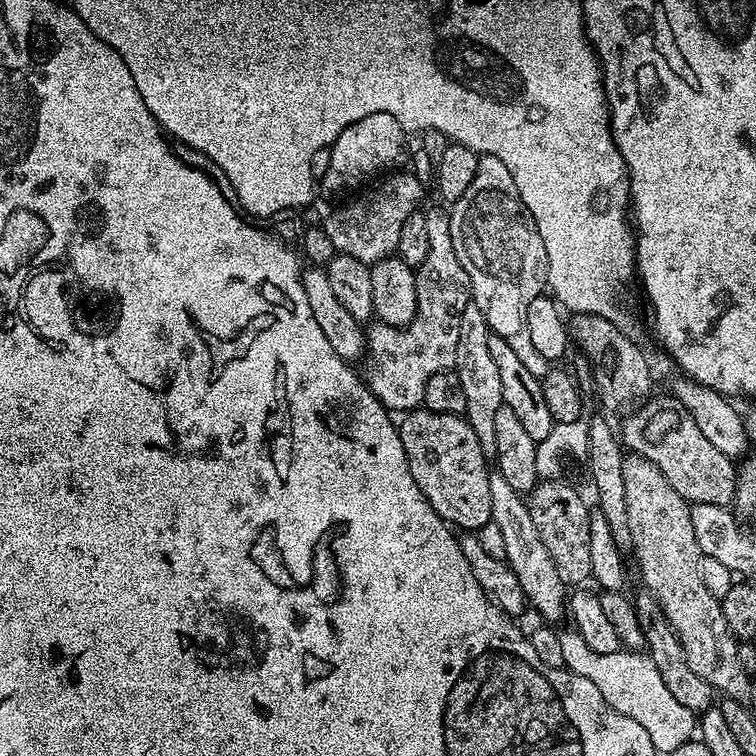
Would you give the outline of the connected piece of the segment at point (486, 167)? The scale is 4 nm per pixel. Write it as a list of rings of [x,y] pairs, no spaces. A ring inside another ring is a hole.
[[[481,155],[478,170],[474,173],[474,182],[470,182],[470,190],[462,194],[462,198],[451,201],[450,238],[454,242],[454,254],[458,254],[458,262],[462,262],[462,270],[470,274],[472,287],[472,303],[485,316],[491,335],[503,338],[512,347],[514,354],[530,370],[530,374],[543,378],[550,369],[550,362],[534,350],[530,343],[530,333],[526,326],[526,310],[534,298],[545,295],[548,288],[548,263],[546,262],[546,246],[542,246],[542,234],[538,234],[538,226],[534,218],[526,210],[522,198],[518,194],[518,186],[514,186],[514,178],[505,164],[493,156]]]

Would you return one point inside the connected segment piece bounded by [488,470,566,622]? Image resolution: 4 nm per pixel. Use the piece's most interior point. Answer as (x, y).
(526, 553)

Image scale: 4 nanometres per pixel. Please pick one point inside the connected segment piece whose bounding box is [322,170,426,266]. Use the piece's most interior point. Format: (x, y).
(369, 228)

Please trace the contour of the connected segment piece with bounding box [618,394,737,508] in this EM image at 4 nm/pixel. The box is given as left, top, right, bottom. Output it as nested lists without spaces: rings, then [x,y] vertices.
[[[670,394],[655,396],[645,399],[625,415],[629,416],[625,418],[624,425],[618,428],[623,447],[629,453],[646,458],[658,466],[666,482],[670,482],[670,486],[674,486],[674,490],[678,490],[689,505],[709,504],[728,508],[735,498],[737,465],[733,457],[722,454],[722,450],[705,438],[682,402]]]

